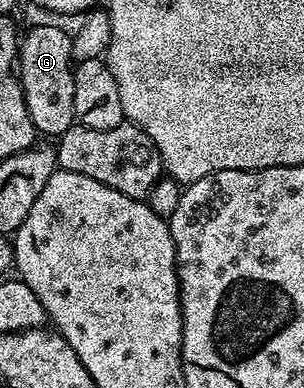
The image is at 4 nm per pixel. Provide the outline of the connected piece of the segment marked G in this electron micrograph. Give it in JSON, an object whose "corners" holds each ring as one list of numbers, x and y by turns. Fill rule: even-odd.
{"corners":[[35,26,19,39,17,59,19,83,25,92,29,118,40,135,58,136,76,125,73,108,75,72,71,57,71,34,59,26]]}

